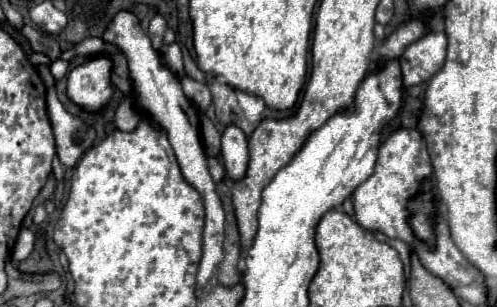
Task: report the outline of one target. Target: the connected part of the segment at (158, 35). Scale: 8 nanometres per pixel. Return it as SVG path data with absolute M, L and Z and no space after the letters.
M155 16L153 20L151 20L151 24L149 24L149 36L151 36L151 40L153 40L153 48L161 48L161 44L163 44L163 34L165 34L165 28L167 28L167 24L165 24L165 20L161 18L161 16Z

